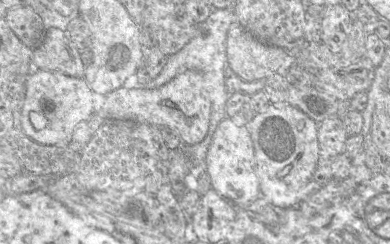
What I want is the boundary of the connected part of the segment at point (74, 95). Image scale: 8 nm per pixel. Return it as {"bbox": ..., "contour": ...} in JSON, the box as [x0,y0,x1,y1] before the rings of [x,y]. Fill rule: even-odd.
{"bbox":[20,69,94,144],"contour":[[[33,69],[25,86],[26,98],[20,116],[20,128],[30,139],[39,144],[68,144],[75,128],[94,113],[93,91],[84,77]]]}

